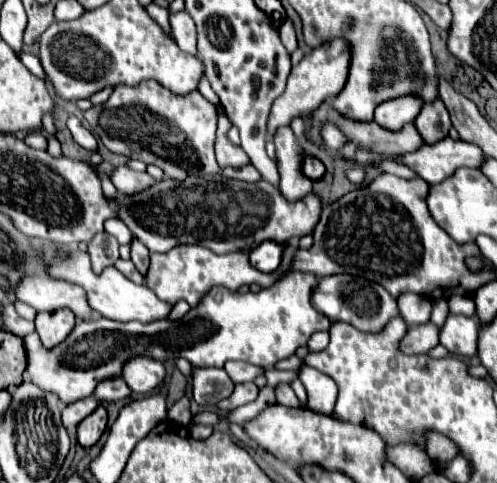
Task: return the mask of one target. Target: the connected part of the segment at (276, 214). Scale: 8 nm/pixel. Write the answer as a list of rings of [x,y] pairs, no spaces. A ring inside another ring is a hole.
[[[201,175],[185,181],[163,179],[135,195],[117,193],[115,211],[133,237],[151,253],[165,253],[183,243],[201,245],[213,253],[231,253],[251,251],[267,239],[287,243],[293,237],[309,235],[321,215],[321,197],[311,191],[307,197],[291,203],[265,179],[243,183],[223,175],[207,175],[207,179]]]

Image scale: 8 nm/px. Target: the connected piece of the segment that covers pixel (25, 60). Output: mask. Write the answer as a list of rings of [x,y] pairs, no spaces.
[[[19,51],[17,57],[21,59],[21,63],[23,63],[33,75],[45,79],[45,71],[43,71],[43,67],[41,67],[41,63],[39,63],[39,57],[35,57],[35,55],[31,55],[31,53],[25,53],[25,51]]]

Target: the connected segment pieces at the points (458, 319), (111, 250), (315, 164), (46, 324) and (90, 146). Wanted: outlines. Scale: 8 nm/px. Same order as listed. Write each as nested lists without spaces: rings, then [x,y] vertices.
[[[447,315],[447,321],[441,329],[441,343],[449,349],[451,355],[469,359],[477,353],[477,321],[465,315]]]
[[[97,233],[89,245],[87,251],[91,255],[91,263],[93,263],[93,271],[99,273],[101,269],[113,265],[119,259],[119,243],[113,235],[109,233]]]
[[[307,157],[305,159],[305,175],[309,177],[309,179],[321,179],[323,175],[325,175],[325,165],[323,165],[323,161],[321,159],[317,159],[317,157]]]
[[[57,309],[51,313],[45,311],[45,313],[37,313],[35,325],[43,345],[51,349],[53,345],[59,345],[61,341],[65,341],[65,337],[73,331],[75,315],[71,313],[71,309]]]
[[[70,116],[67,120],[67,127],[77,144],[91,151],[97,150],[97,141],[95,137],[83,126],[77,117]]]

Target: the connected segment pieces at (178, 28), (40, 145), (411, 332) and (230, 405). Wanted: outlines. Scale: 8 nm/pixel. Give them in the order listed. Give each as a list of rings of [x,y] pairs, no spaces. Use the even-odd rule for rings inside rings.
[[[177,11],[169,15],[171,23],[171,37],[179,45],[181,51],[195,55],[197,53],[197,33],[195,33],[195,23],[187,11]]]
[[[31,131],[27,137],[25,137],[25,143],[33,149],[47,149],[47,139],[43,135],[43,131]]]
[[[427,321],[425,325],[413,325],[407,329],[407,335],[401,341],[405,353],[427,353],[439,345],[439,327]]]
[[[239,383],[239,385],[235,385],[233,395],[231,395],[229,399],[217,403],[217,407],[219,407],[221,411],[233,411],[233,409],[245,405],[245,403],[255,401],[257,395],[259,395],[259,387],[257,387],[255,383]]]

